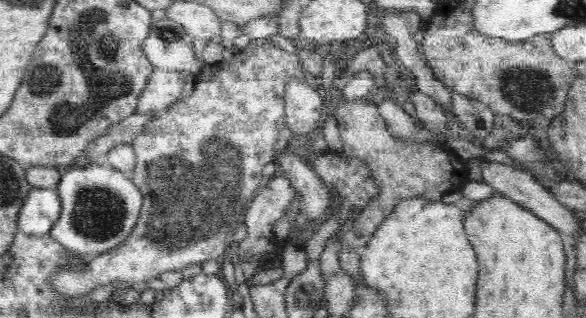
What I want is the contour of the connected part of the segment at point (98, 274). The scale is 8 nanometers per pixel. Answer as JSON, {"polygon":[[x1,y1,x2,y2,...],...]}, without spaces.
{"polygon":[[250,39,246,47,238,54,234,55,230,60,220,61,212,69,201,74,196,78,192,93,184,97,179,103,168,108,166,111,157,115,152,121,144,126,144,130,140,132,139,136,134,138,132,147,135,150,136,165,129,173,132,183,141,191,143,195,143,208,141,209,138,224,132,231,132,234,106,253,98,256,92,256,87,259,87,263,80,268,68,268,56,274,50,274,52,287,61,296,66,298,82,297,90,294,94,289,103,286,111,285,113,283,120,283,123,286,132,285,133,283,148,282,152,278,156,278,159,274,166,271,181,271,192,264,202,264,211,258,217,259,224,255,227,245,231,242,231,233,234,227,239,226,243,222,243,217,246,208,255,194,264,185,265,181,262,175,263,167,274,161,275,152,274,147,277,146,278,136,280,131,285,126,285,87,291,79,298,79,305,81,306,76,302,71,302,64,295,53,288,53,278,46,268,43,266,39]]}

